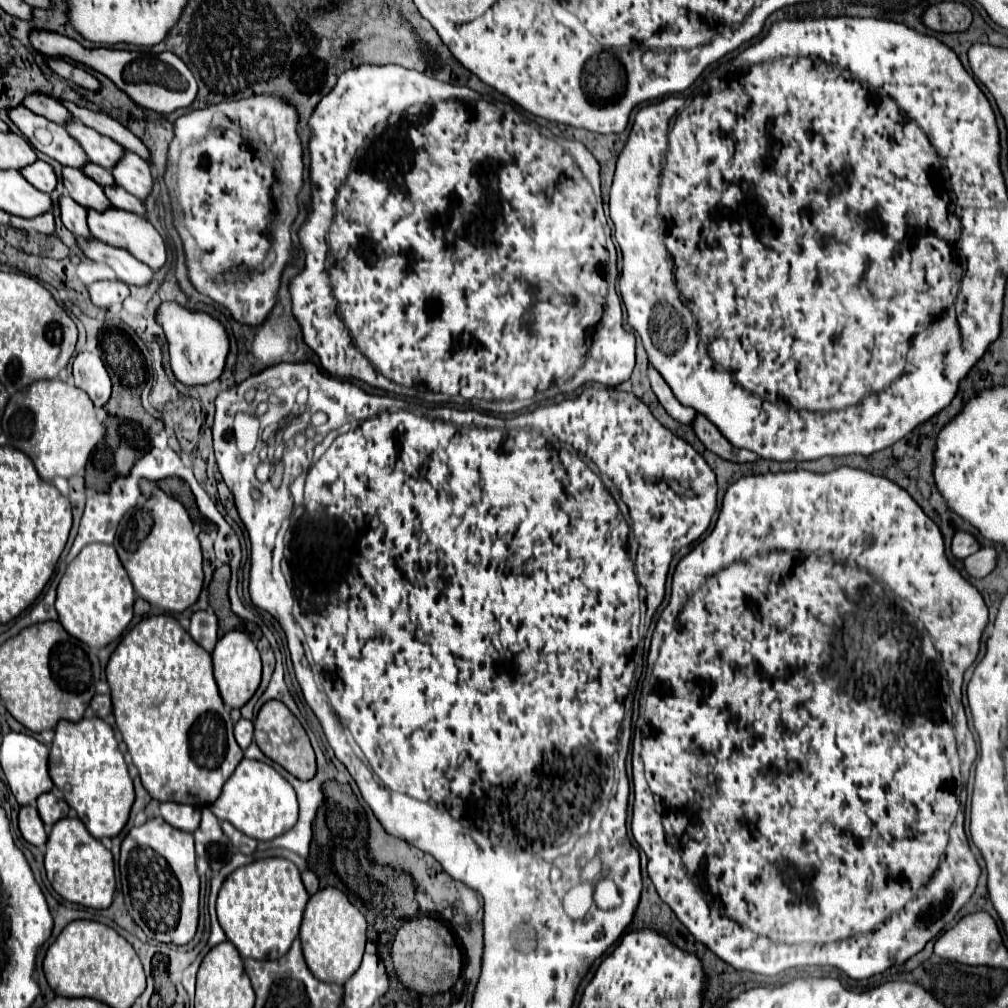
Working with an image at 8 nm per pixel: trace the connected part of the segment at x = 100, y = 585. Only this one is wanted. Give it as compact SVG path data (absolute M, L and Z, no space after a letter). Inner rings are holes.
M93 543L87 545L69 563L57 587L55 609L59 615L59 623L71 637L87 643L89 647L101 649L111 641L115 641L117 637L121 637L121 633L129 625L129 621L133 619L133 601L135 601L133 585L113 545Z

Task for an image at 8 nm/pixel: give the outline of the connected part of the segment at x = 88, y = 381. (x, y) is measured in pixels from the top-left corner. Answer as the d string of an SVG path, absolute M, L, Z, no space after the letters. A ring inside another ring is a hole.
M87 351L79 353L73 361L73 377L75 387L89 395L95 409L103 409L111 397L111 379L101 357Z

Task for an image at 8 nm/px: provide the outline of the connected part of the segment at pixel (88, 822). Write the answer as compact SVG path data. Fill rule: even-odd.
M99 717L91 719L81 719L77 723L71 721L59 721L55 727L55 737L53 745L49 751L49 777L53 785L63 793L63 799L71 809L77 811L77 817L83 821L87 831L95 837L115 837L127 823L131 805L135 801L135 791L133 791L133 781L127 773L127 765L123 761L123 755L119 753L113 729L101 721Z

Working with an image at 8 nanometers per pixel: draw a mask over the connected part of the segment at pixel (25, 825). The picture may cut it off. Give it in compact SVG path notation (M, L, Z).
M25 805L19 809L19 831L23 839L35 847L45 845L47 833L41 825L41 819L37 817L37 807L35 805Z

